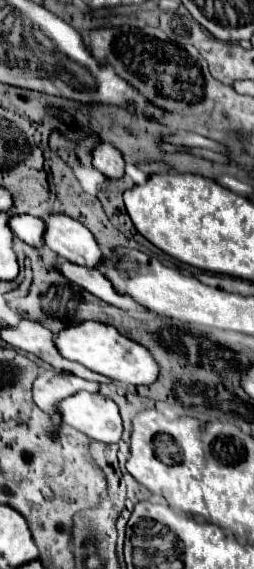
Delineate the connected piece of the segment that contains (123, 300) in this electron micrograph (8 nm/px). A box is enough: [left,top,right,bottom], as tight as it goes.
[58,258,148,312]

